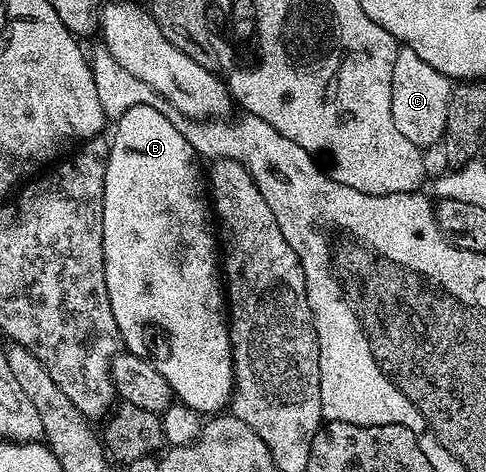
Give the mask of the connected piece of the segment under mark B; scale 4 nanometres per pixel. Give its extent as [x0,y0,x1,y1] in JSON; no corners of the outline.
[104,105,234,415]

